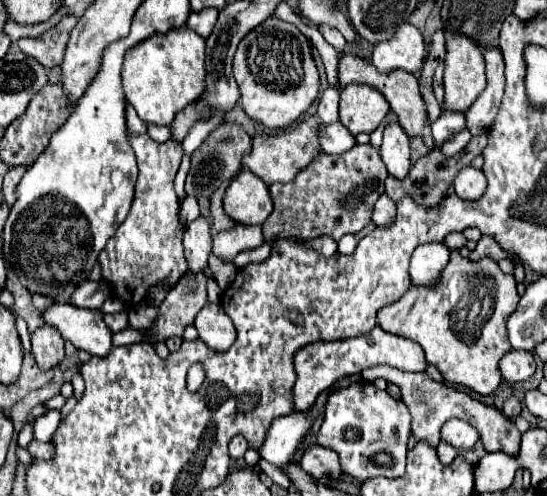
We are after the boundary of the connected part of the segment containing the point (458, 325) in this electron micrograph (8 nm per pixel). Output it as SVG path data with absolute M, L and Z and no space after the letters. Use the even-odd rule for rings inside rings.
M453 251L451 261L441 271L441 283L435 289L409 287L409 291L397 303L379 309L377 323L387 333L395 333L399 337L417 341L425 351L427 363L435 365L447 383L465 385L479 395L491 395L501 383L497 363L503 357L503 353L511 349L505 335L505 317L515 311L517 301L519 293L515 289L513 275L505 275L491 259L481 259L473 263L467 257L461 257L459 251Z

